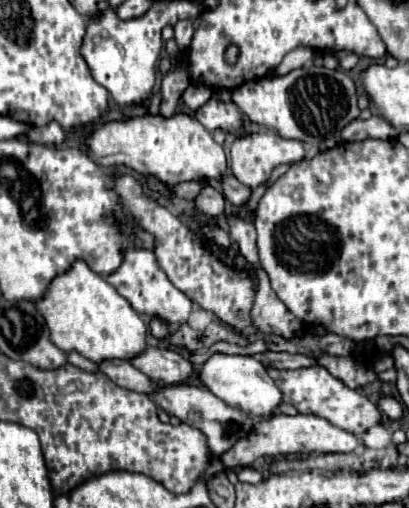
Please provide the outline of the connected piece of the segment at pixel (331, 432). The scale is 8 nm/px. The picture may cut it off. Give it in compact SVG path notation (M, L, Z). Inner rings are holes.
M276 414L272 418L262 418L256 422L256 432L252 436L244 436L240 444L234 444L220 456L218 460L222 462L224 468L242 468L250 466L256 458L262 456L278 456L278 454L294 454L294 452L318 452L318 454L328 454L328 452L354 452L358 446L362 446L360 440L356 440L354 434L332 426L326 418L312 416L312 414Z

